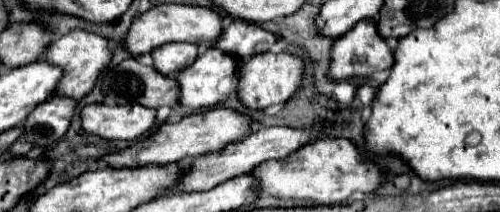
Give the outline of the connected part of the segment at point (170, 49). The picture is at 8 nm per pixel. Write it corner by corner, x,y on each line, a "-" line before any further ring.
175,42
175,44
163,44
151,52
153,66
159,74
173,76
181,68
187,68
189,64
195,62
199,54
199,48
195,44
185,44
185,42

